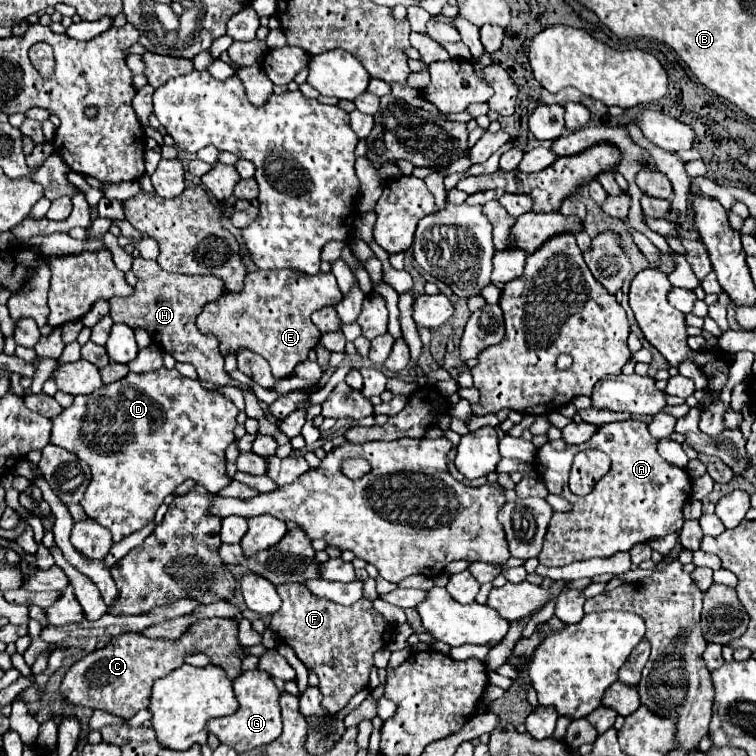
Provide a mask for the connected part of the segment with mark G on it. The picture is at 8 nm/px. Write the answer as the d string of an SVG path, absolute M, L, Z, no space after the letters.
M258 669L246 671L234 679L234 693L240 703L240 709L230 717L210 719L208 731L214 733L220 739L220 743L232 747L236 753L244 753L260 745L272 743L282 733L282 719L280 719L280 705L278 705L280 691L276 689L272 677Z

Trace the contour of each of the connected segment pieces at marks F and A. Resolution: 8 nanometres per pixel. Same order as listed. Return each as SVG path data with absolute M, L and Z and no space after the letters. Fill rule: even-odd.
M296 583L276 587L282 597L282 607L272 615L270 629L294 649L296 657L312 669L320 679L324 695L322 705L330 713L342 711L348 701L368 685L372 671L372 655L382 649L392 637L392 625L380 615L370 599L362 599L350 607L330 603L310 595L310 591Z
M628 419L628 421L602 425L598 429L598 433L582 445L566 445L562 439L558 439L558 441L548 441L544 447L538 449L536 471L544 479L548 491L568 499L574 505L570 515L566 515L566 513L554 513L552 515L552 521L550 521L548 531L544 535L544 547L538 555L538 561L542 565L564 567L564 565L570 565L574 561L586 561L592 557L610 557L618 551L630 551L638 543L646 543L646 541L652 541L652 539L658 539L658 537L664 537L668 533L682 529L682 523L684 523L682 507L690 499L690 491L692 491L690 475L684 469L666 463L656 451L656 443L658 441L650 435L648 425L644 421ZM584 449L604 451L612 459L612 467L600 479L600 483L594 487L592 493L578 497L578 495L572 495L568 491L568 473L570 473L570 465L572 465L574 455L578 451L584 451Z

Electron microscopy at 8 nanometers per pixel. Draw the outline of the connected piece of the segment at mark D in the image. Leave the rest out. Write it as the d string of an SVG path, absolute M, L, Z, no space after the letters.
M160 367L150 373L128 373L118 383L104 385L90 395L74 397L74 403L52 419L52 443L78 455L90 465L92 481L80 505L90 519L98 521L112 533L114 541L122 541L146 527L154 519L164 497L186 479L194 479L214 495L232 483L226 475L224 453L236 439L236 415L236 405L222 393L206 391L200 381L186 379L176 369Z

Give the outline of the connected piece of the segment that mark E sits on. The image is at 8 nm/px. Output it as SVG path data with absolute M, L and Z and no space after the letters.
M290 269L254 271L246 275L246 285L240 295L226 293L204 307L198 315L198 329L218 337L222 355L238 351L238 347L248 347L270 363L276 379L284 379L292 375L294 367L302 363L320 341L320 331L310 321L310 315L340 299L342 291L332 273L302 275Z

